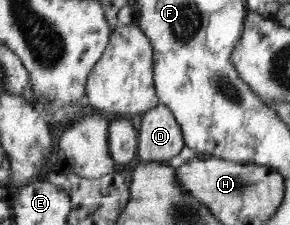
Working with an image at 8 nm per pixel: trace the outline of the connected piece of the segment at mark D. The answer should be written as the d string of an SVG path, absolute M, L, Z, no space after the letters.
M162 102L138 120L138 132L141 160L167 161L186 146L177 116Z

